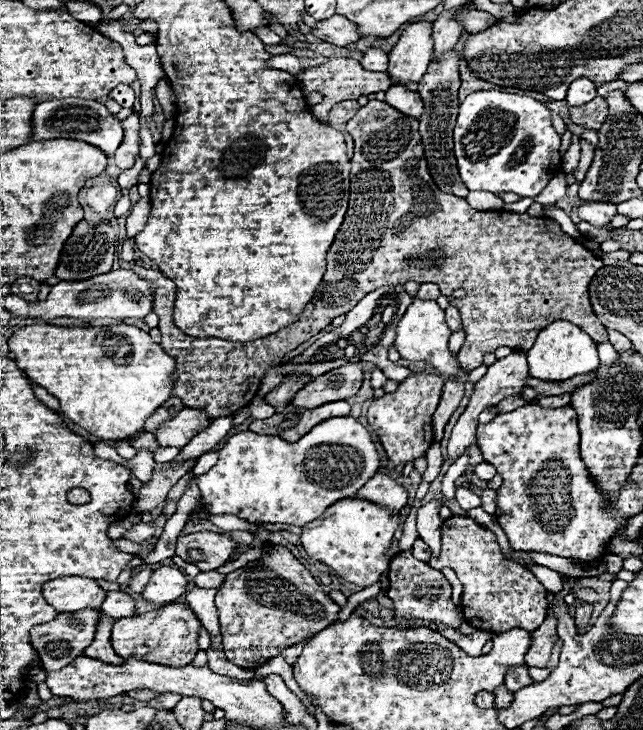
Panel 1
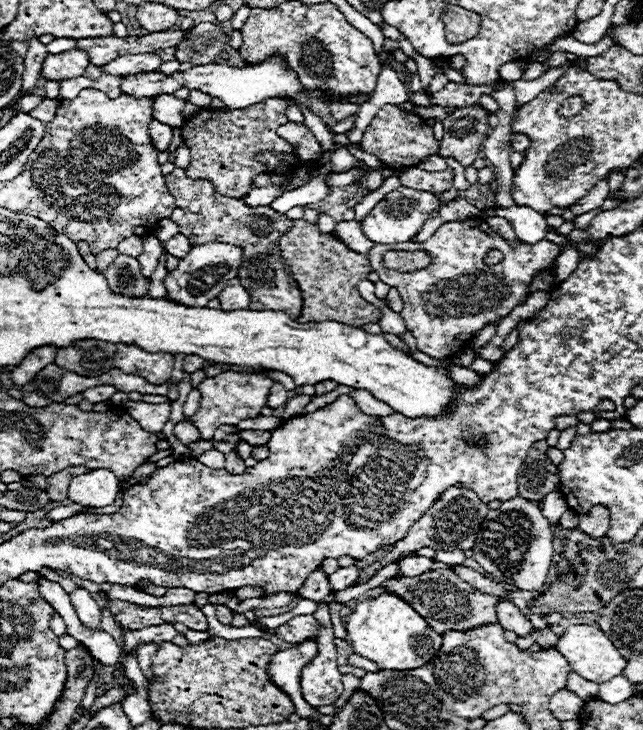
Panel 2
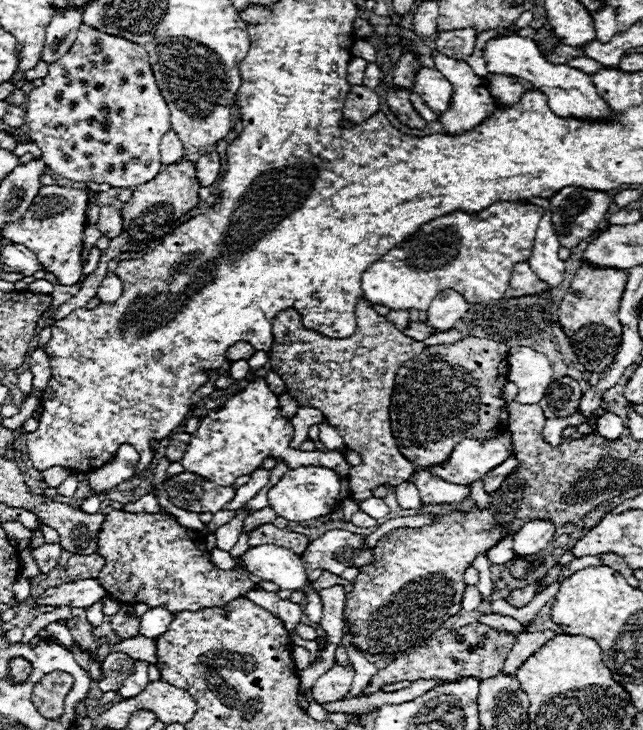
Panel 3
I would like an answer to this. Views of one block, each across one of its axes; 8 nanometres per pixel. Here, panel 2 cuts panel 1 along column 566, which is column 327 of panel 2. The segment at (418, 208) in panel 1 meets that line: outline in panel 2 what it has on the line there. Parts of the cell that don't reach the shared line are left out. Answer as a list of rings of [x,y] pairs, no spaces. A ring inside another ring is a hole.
[[[294,220],[292,230],[288,230],[280,238],[280,256],[290,266],[304,296],[304,310],[298,318],[300,324],[334,320],[360,328],[382,318],[382,312],[370,302],[366,302],[356,288],[358,282],[364,280],[372,270],[368,258],[350,250],[332,234],[320,234],[318,226],[306,220]]]

